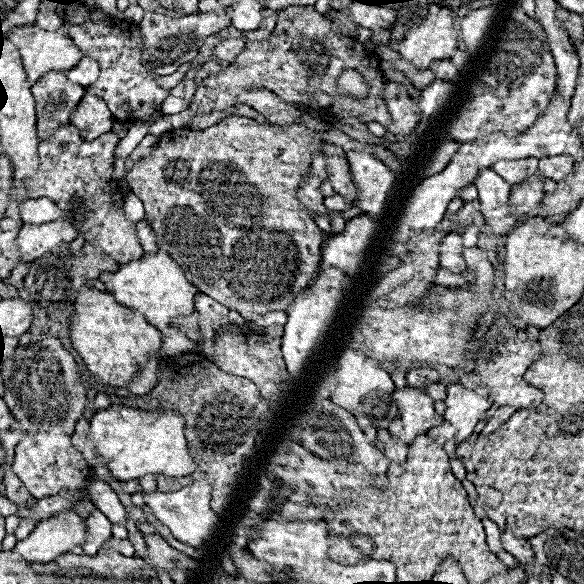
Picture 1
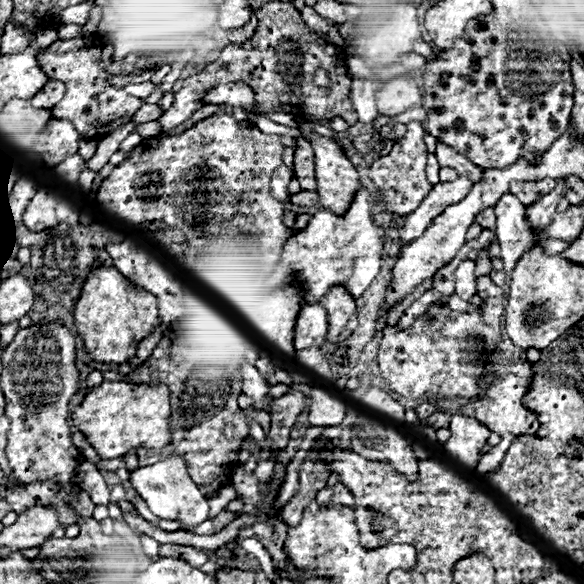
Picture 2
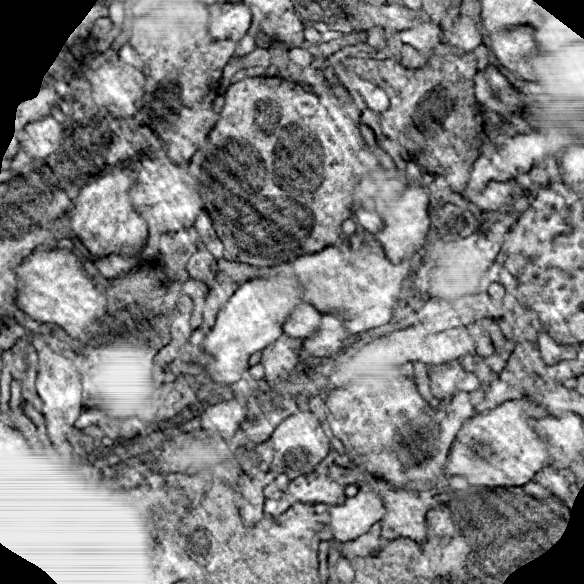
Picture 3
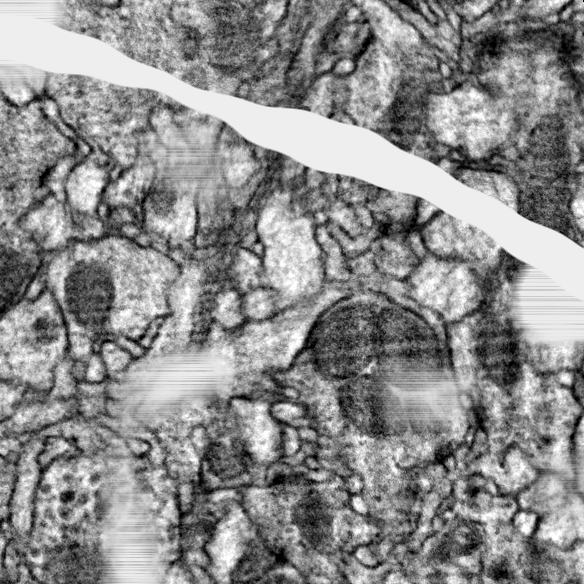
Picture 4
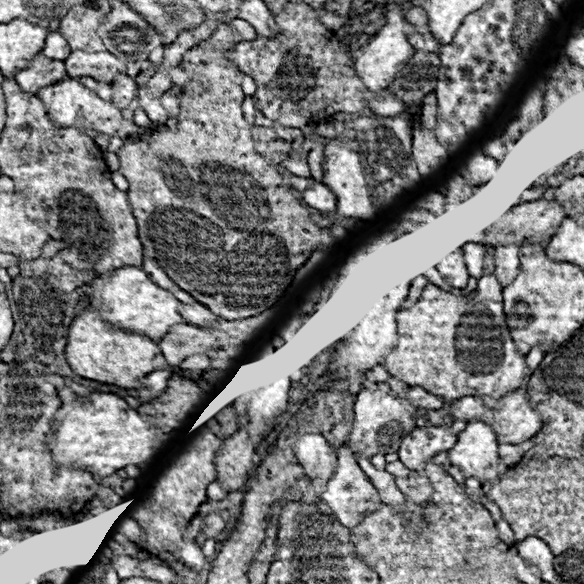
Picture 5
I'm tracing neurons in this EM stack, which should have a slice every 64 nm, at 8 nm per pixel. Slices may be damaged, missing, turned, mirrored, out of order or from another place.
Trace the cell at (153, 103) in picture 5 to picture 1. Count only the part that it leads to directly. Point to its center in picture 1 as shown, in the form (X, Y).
(173, 105)

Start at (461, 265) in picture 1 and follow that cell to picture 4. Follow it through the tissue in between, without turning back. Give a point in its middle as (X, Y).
(115, 358)

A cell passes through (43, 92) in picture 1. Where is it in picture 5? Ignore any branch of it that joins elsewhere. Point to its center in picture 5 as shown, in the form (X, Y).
(42, 71)

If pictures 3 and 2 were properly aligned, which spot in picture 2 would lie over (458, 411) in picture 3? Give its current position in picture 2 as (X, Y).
(486, 299)

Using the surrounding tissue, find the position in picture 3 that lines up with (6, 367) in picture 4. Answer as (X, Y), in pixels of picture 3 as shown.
(525, 448)

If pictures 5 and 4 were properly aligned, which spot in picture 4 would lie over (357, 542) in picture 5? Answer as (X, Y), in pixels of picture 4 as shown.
(195, 49)

